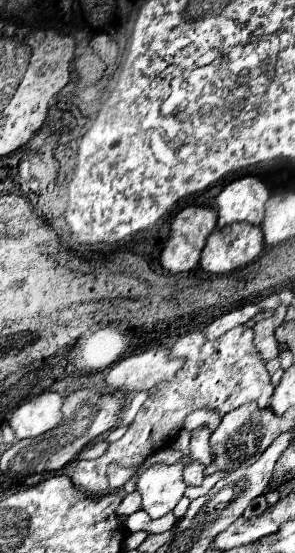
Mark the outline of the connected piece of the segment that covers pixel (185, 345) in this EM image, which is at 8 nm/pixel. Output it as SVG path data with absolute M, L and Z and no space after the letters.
M240 325L230 329L218 339L200 341L198 333L188 333L178 339L172 347L172 357L184 357L184 367L176 373L174 381L162 383L160 391L148 399L138 411L136 419L130 423L126 435L106 449L106 453L92 461L78 461L72 481L88 495L104 495L108 493L106 467L116 461L124 467L140 465L148 455L172 445L184 425L184 417L200 407L214 407L222 415L228 411L256 401L260 407L268 407L268 399L274 393L274 385L270 383L270 373L266 371L266 363L262 361L258 349L254 347L254 331Z

